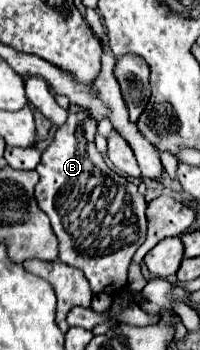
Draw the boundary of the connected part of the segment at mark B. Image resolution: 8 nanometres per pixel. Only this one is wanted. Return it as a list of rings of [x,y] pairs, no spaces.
[[[80,109],[68,113],[66,123],[58,127],[54,141],[44,149],[36,167],[40,175],[36,201],[52,221],[52,229],[60,243],[58,259],[82,269],[94,295],[108,293],[116,297],[128,283],[132,255],[144,243],[146,199],[138,193],[134,183],[110,171],[94,147],[96,127],[98,121],[88,111]]]

